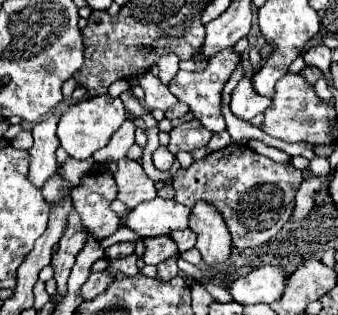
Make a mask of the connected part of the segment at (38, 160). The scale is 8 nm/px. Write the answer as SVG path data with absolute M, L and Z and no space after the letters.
M51 116L51 118L45 118L39 124L35 124L35 128L31 130L33 138L35 138L35 144L33 144L31 152L29 152L31 162L29 162L29 176L27 178L39 190L45 186L45 182L59 168L57 160L55 160L55 150L59 146L57 136L55 136L57 122L59 122L59 118Z

